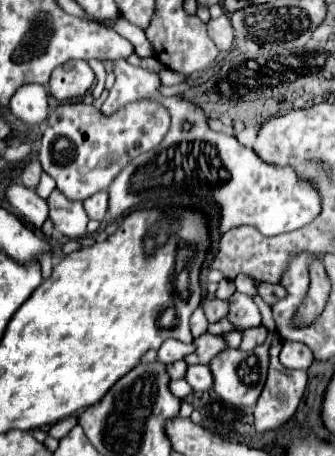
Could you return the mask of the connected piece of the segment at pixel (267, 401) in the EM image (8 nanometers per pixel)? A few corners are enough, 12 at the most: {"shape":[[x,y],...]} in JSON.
{"shape":[[272,341],[268,379],[254,407],[256,431],[294,415],[308,381],[278,361]]}

